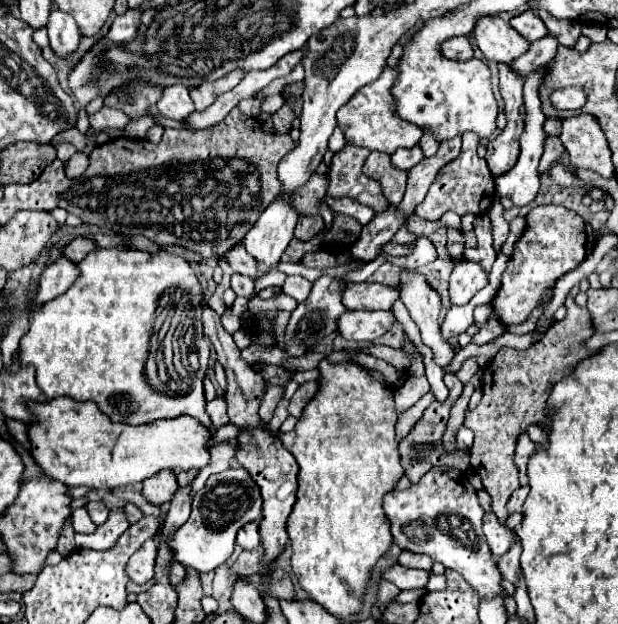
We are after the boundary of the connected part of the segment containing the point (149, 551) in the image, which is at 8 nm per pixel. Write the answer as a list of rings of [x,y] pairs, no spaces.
[[[149,540],[141,546],[141,550],[137,550],[137,554],[133,554],[127,562],[127,576],[135,582],[135,584],[145,584],[147,580],[153,578],[153,566],[155,566],[155,556],[157,556],[157,546],[155,540]]]

